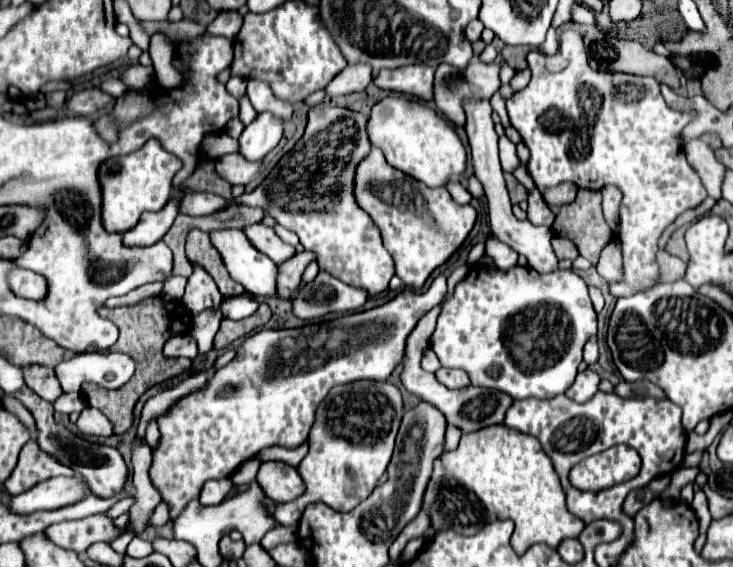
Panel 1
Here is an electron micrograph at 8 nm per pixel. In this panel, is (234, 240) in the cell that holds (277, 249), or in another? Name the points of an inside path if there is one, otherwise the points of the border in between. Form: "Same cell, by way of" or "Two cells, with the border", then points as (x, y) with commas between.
Two cells, with the border (243, 230), (249, 242), (278, 266)

